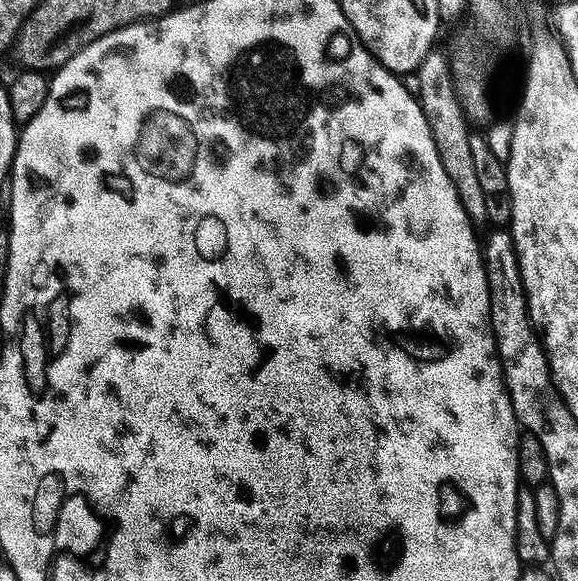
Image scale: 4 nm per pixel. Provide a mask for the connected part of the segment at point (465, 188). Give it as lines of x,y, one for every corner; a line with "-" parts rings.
432,50
426,56
424,62
418,68
415,78
418,82
416,95
418,102
424,111
424,116
429,124
429,132
436,145
440,162
443,163
444,170
448,173
448,178
452,179
452,184
456,187
457,197
464,207
465,213
470,218
470,223
476,228
481,228
489,223
487,218
487,206
485,205
484,193
477,179
476,169
473,166
471,131
468,130
467,113
462,106
461,97
457,92
457,85
454,83
453,69
449,59

